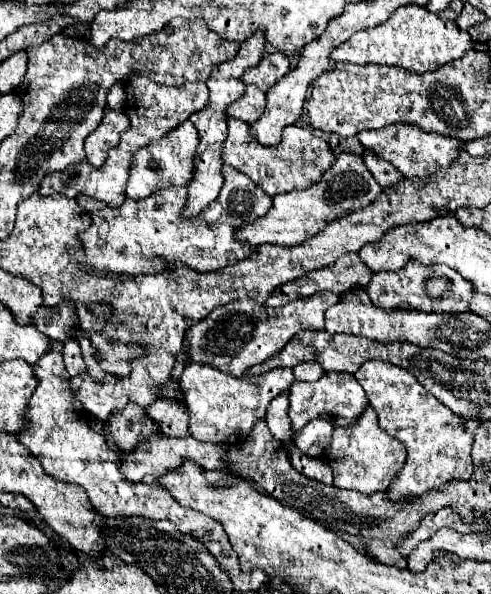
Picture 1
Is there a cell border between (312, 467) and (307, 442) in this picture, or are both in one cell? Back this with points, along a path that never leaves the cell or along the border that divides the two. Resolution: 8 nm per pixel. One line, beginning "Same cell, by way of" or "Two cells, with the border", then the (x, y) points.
Two cells, with the border (293, 446), (298, 447), (302, 452), (304, 452), (304, 454), (307, 454), (309, 457), (327, 459)

